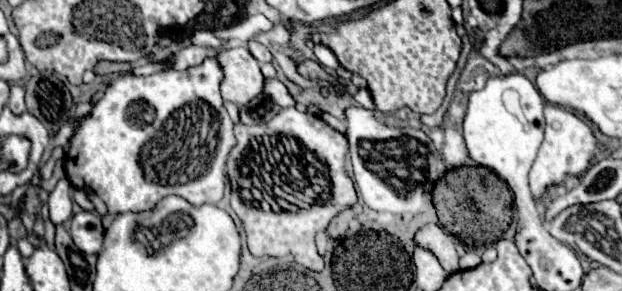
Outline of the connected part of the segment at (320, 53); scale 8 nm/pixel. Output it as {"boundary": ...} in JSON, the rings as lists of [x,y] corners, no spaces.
{"boundary":[[[314,45],[314,55],[316,55],[318,63],[323,67],[337,69],[340,66],[334,53],[328,47],[324,47],[324,45]]]}

